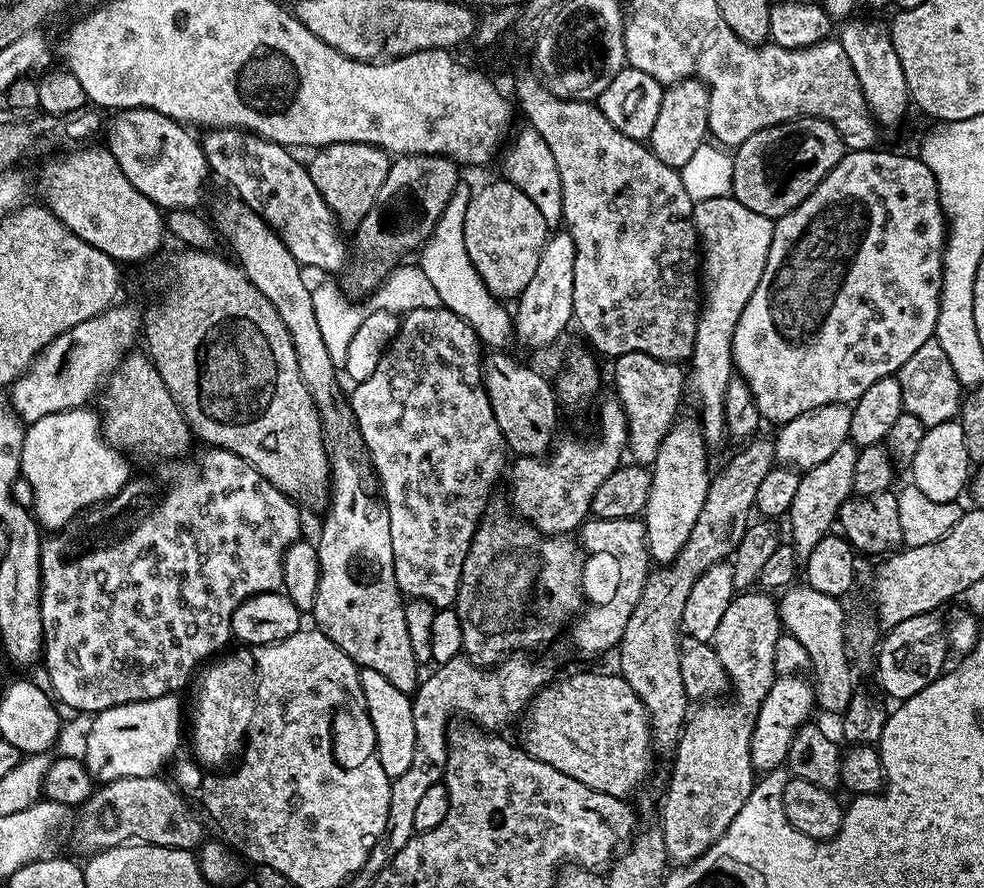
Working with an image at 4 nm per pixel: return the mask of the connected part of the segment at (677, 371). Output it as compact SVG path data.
M637 352L617 356L611 361L611 364L612 380L616 383L614 396L624 407L628 423L627 455L641 466L651 466L658 457L658 450L662 446L663 439L678 420L676 411L680 408L680 399L683 398L684 392L686 396L686 372L685 370L683 372L680 364L671 364L665 360L652 358L650 354L638 354Z

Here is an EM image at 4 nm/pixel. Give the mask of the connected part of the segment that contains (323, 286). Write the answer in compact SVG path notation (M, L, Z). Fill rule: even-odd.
M400 264L392 269L384 279L369 293L365 304L352 303L334 282L322 282L312 288L311 301L314 314L317 315L318 327L324 339L326 349L337 368L343 367L348 360L350 341L357 333L358 327L366 320L370 312L386 311L402 314L412 309L436 309L442 306L438 290L431 285L430 278L418 264Z

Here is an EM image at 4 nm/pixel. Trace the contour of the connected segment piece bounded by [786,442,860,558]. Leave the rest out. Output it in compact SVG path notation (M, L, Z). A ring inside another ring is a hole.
M849 442L838 446L830 458L818 462L818 466L807 469L798 482L798 491L794 502L786 514L792 519L792 537L790 543L796 549L797 556L806 558L822 538L829 535L830 524L837 520L839 508L854 496L854 466L858 466L860 449Z

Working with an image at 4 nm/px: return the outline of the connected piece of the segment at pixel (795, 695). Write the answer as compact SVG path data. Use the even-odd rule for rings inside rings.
M807 675L776 677L770 694L766 694L762 706L756 712L756 725L752 731L750 758L757 773L768 773L787 761L794 734L802 725L809 723L811 716L808 715L814 711L815 704L816 689Z

